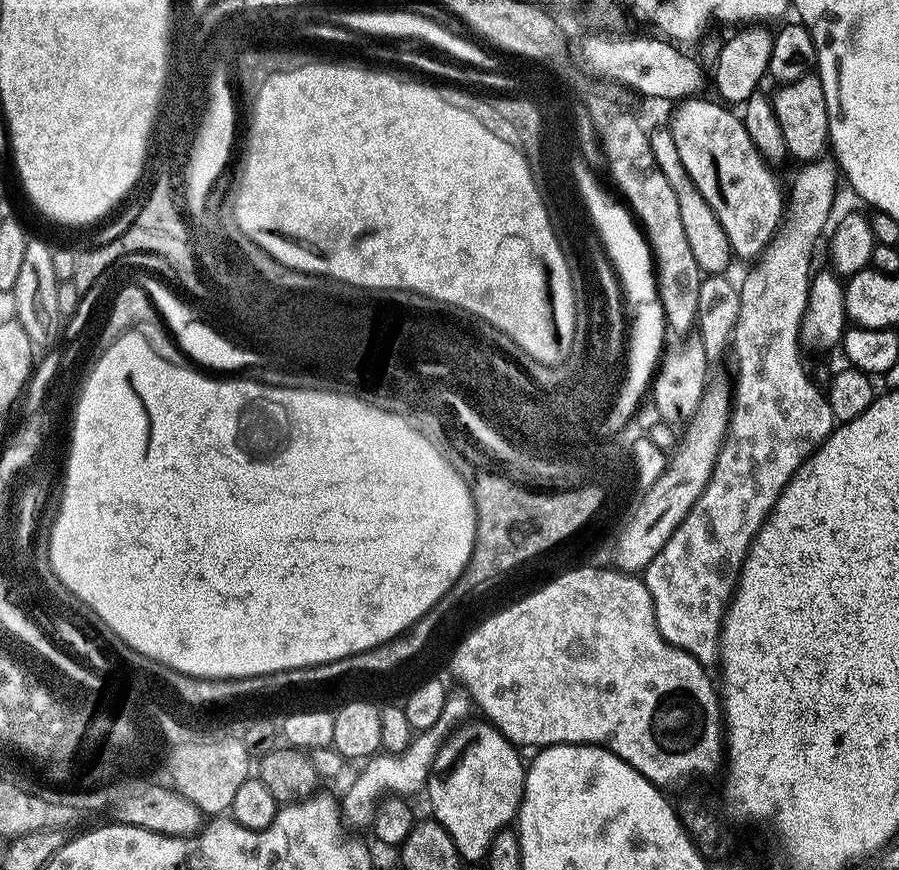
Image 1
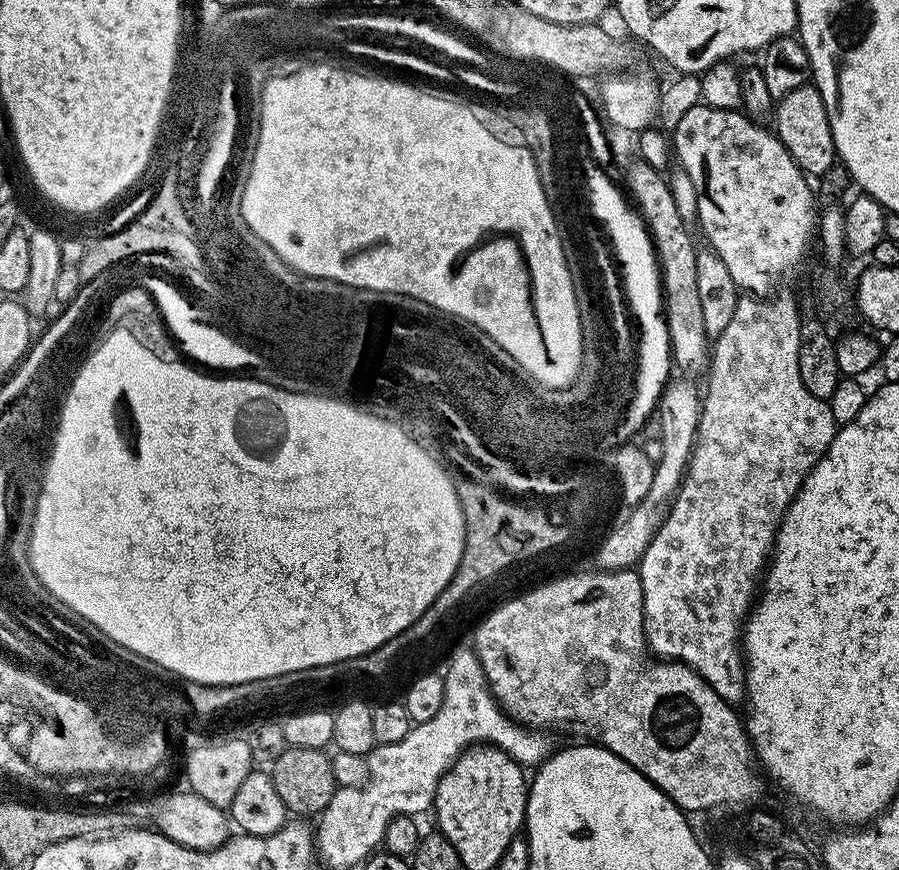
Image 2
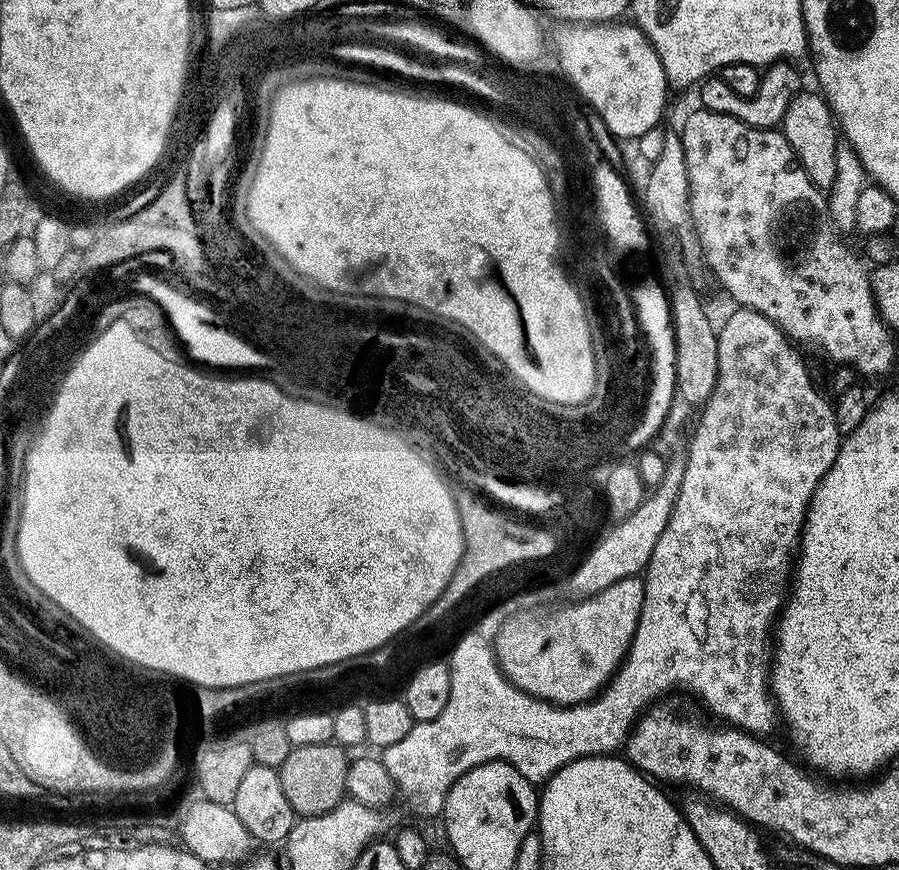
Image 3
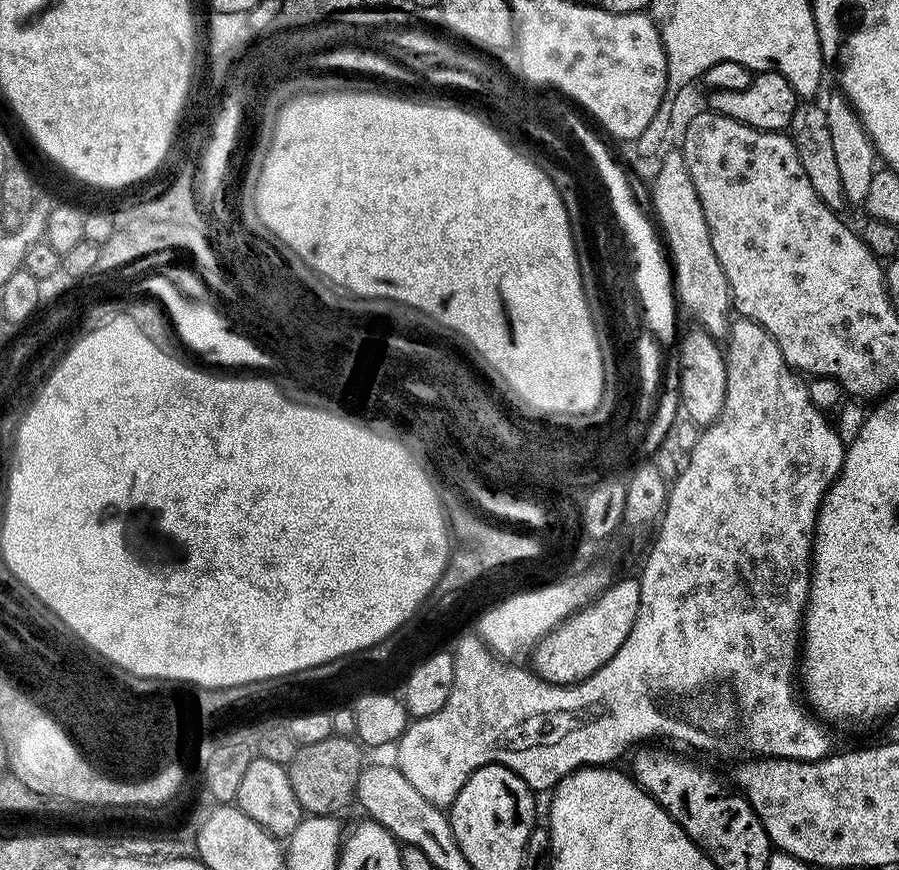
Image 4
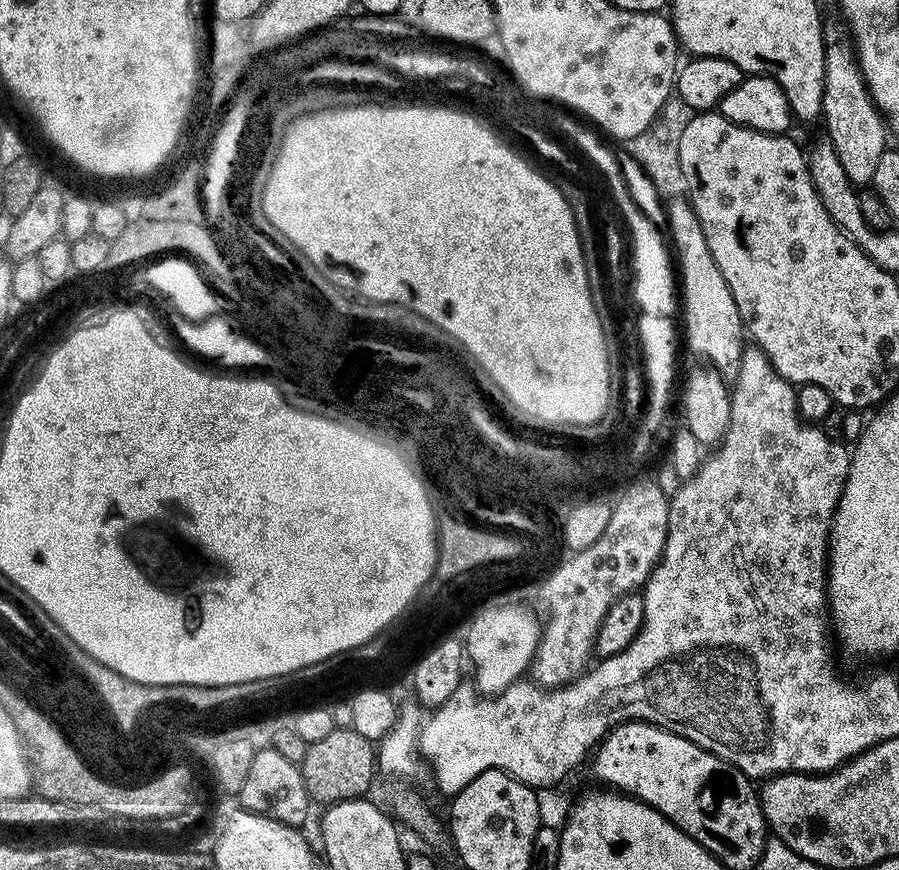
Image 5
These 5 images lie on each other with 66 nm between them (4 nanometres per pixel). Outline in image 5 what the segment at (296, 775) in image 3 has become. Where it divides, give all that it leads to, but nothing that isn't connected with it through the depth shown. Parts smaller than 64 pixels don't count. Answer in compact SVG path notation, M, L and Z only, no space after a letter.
M333 728L321 741L308 745L306 756L300 765L308 797L322 806L336 804L340 800L361 799L368 794L374 774L376 775L376 748L373 741L363 738L352 728Z

